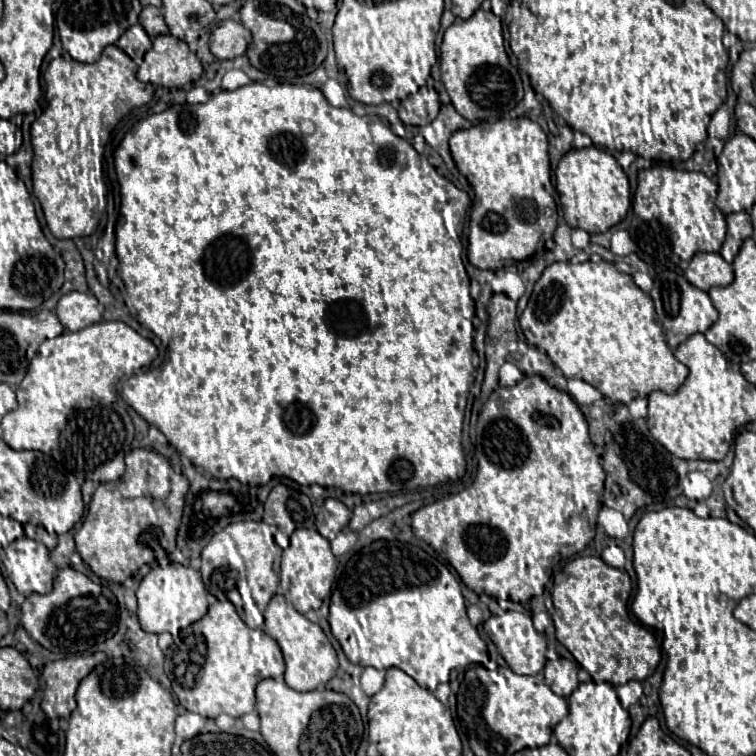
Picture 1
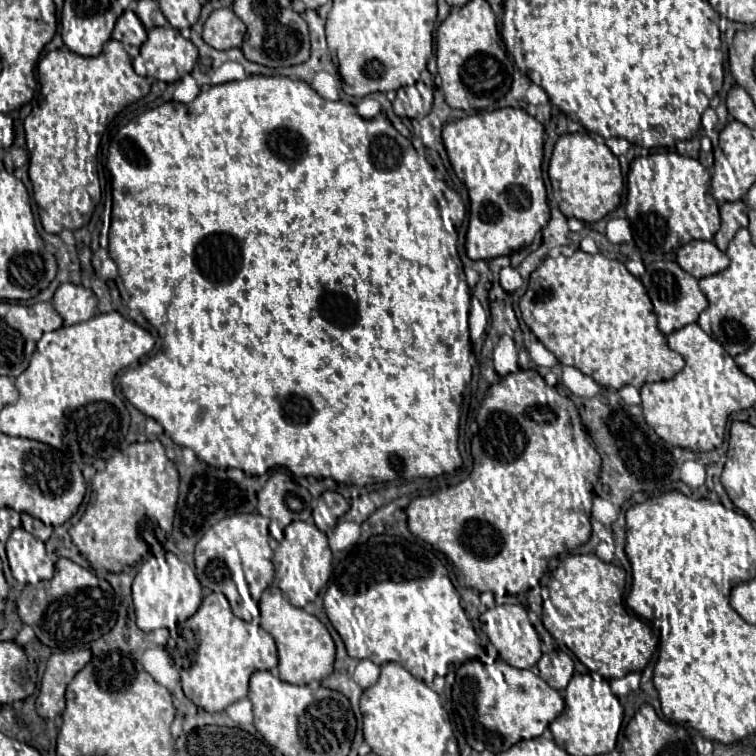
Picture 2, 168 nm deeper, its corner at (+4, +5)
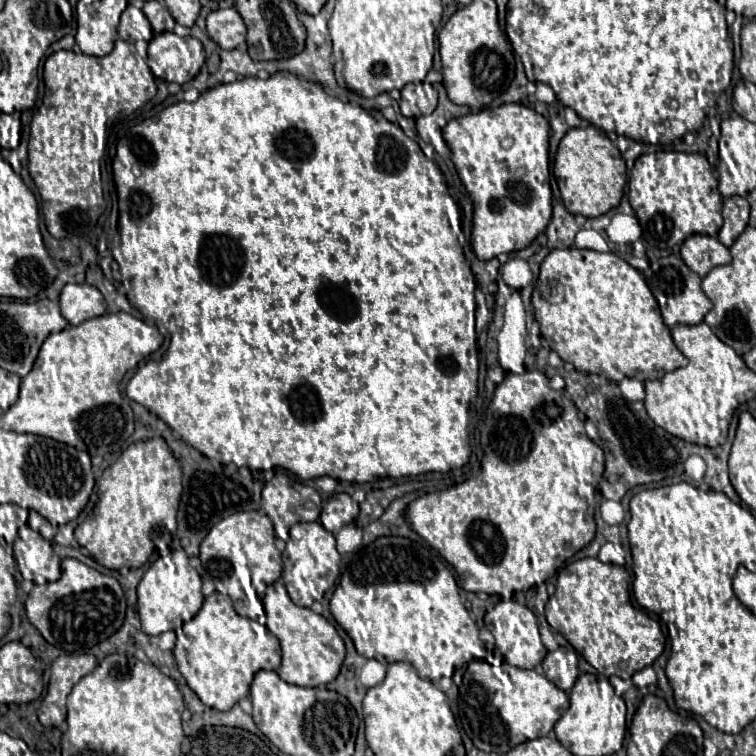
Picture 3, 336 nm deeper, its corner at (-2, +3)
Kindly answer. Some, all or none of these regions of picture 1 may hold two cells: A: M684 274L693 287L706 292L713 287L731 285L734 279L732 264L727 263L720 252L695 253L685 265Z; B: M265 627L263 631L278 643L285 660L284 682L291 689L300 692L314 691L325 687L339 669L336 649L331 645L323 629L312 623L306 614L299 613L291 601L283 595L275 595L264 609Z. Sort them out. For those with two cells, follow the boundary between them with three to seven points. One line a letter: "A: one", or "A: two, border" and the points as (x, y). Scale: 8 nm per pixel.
A: one
B: one

